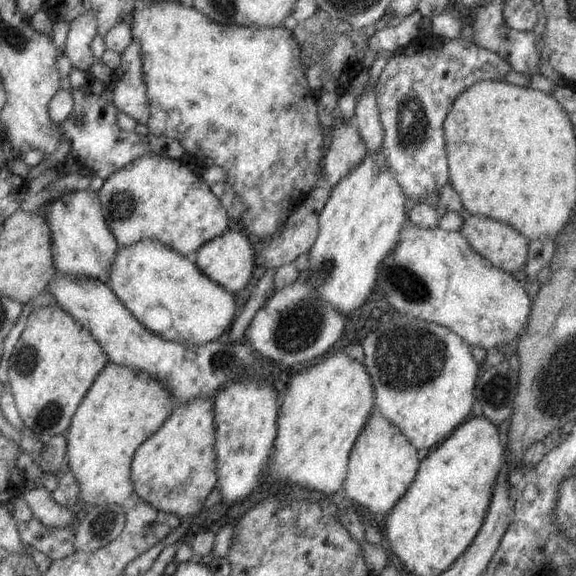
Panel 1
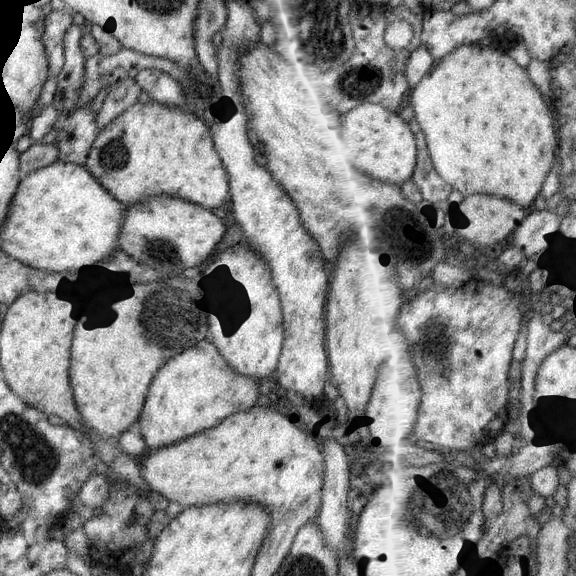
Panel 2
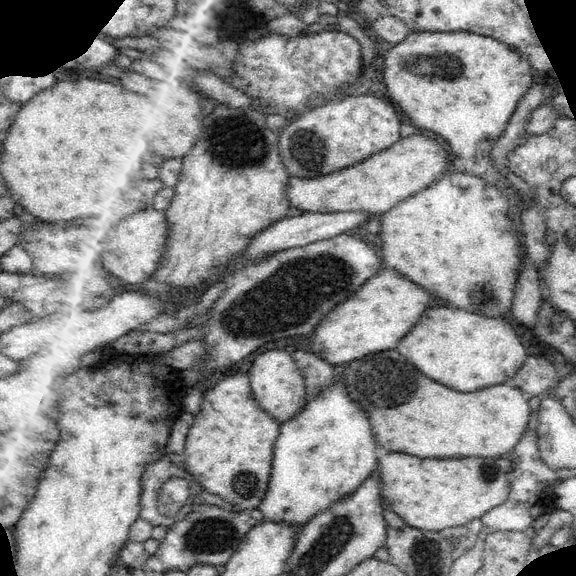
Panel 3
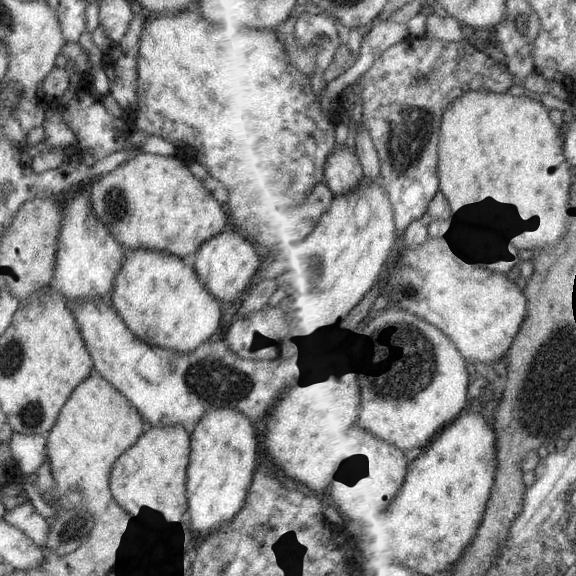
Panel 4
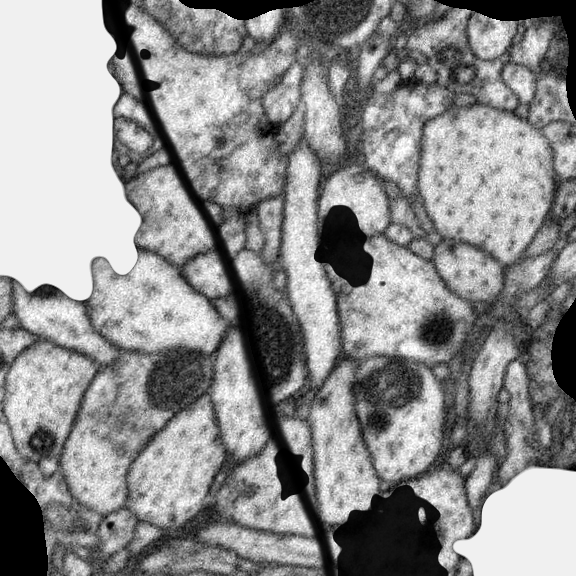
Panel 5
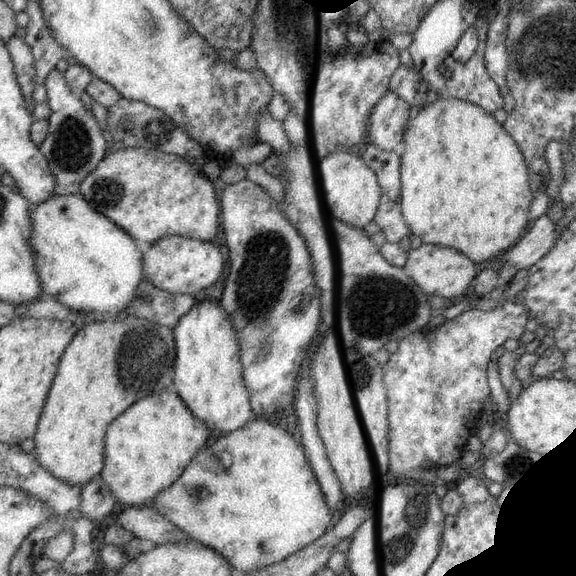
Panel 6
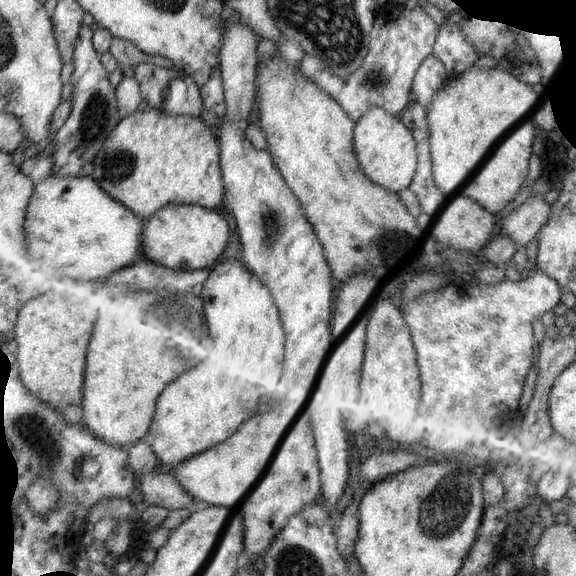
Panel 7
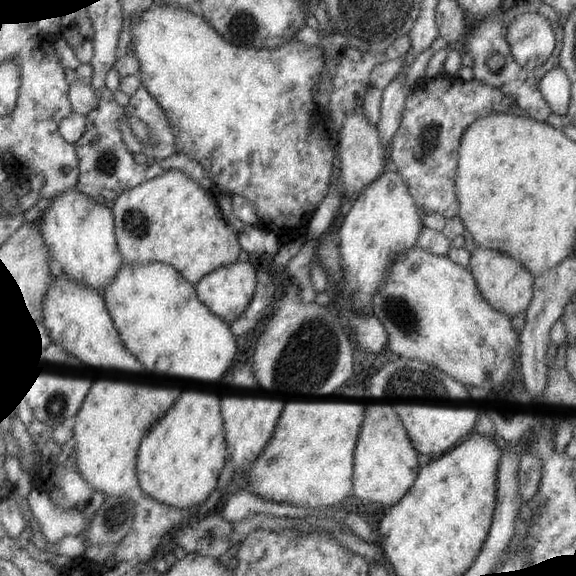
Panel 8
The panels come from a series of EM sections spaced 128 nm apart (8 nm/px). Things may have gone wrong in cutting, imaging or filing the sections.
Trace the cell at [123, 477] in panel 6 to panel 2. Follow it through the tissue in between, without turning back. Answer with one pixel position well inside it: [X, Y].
[197, 391]

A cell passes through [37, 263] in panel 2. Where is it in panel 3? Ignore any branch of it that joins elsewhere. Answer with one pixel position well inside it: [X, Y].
[324, 453]

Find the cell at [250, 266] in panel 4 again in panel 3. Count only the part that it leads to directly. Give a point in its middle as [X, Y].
[277, 381]

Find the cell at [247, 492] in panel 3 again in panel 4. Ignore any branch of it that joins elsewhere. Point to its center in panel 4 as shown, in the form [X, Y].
[154, 199]

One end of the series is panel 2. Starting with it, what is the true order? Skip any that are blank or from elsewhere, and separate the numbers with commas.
2, 7, 6, 3, 5, 8, 1, 4

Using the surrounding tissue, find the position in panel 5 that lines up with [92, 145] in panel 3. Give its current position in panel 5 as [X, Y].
[482, 189]

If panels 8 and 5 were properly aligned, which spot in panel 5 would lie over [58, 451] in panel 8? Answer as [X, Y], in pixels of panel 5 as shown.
[45, 482]

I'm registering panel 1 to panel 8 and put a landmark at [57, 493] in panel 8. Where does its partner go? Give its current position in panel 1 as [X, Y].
[55, 493]

